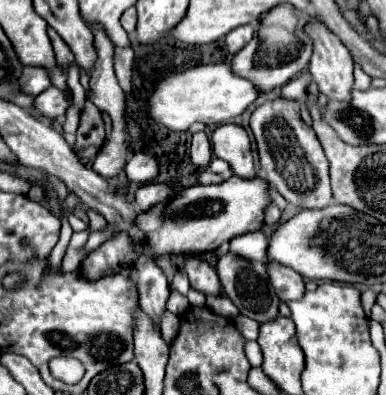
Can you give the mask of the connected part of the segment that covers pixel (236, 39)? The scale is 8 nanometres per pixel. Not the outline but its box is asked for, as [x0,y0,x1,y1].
[226,26,254,54]

